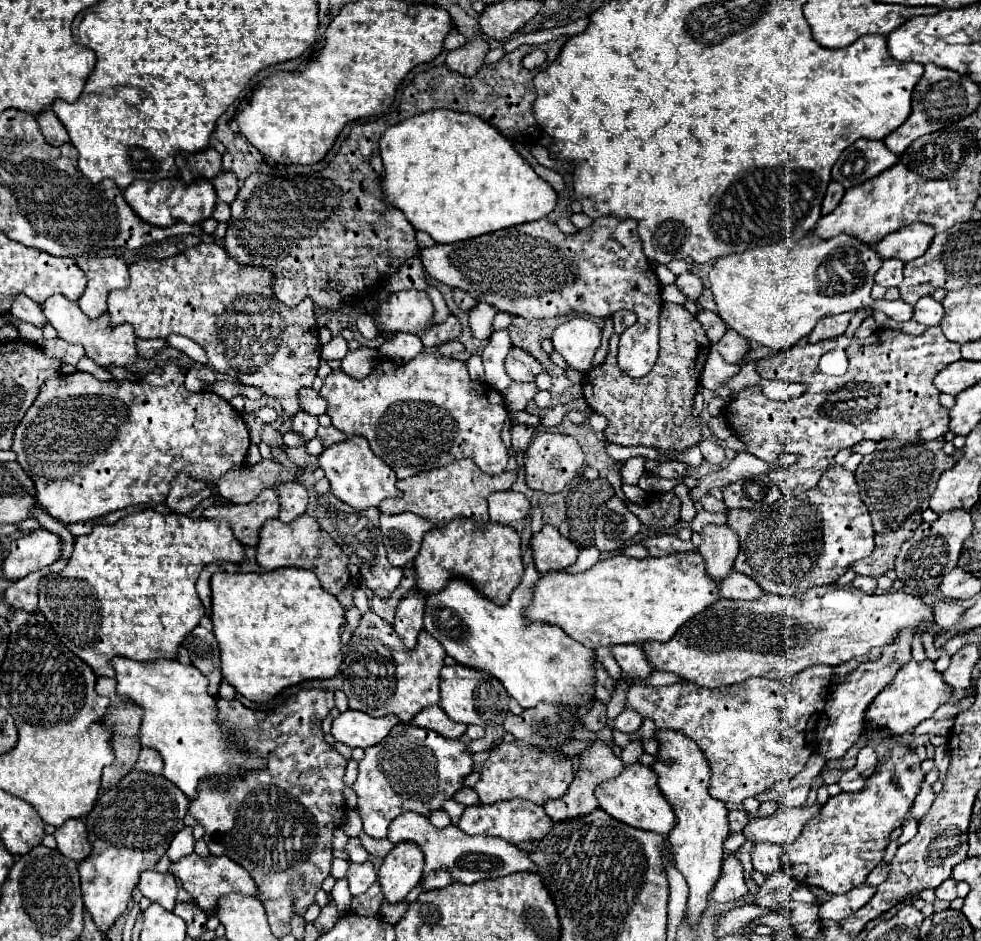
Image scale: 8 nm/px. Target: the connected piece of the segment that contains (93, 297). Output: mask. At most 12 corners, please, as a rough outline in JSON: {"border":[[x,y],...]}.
{"border":[[76,258],[88,286],[80,310],[96,320],[108,294],[128,286],[120,258]]}

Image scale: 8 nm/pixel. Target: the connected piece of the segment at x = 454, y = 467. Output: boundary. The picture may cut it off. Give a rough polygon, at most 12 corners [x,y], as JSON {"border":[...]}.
{"border":[[472,460],[406,478],[382,514],[412,512],[436,524],[488,522],[492,492],[516,472],[490,476]]}

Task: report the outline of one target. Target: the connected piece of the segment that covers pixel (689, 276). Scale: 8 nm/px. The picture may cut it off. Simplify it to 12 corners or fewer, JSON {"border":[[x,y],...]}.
{"border":[[692,272],[680,274],[676,286],[688,300],[698,300],[702,280]]}

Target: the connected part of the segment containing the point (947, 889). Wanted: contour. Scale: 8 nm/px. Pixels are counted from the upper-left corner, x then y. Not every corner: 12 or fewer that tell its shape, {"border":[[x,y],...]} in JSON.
{"border":[[952,878],[936,890],[940,900],[956,900],[956,882]]}

